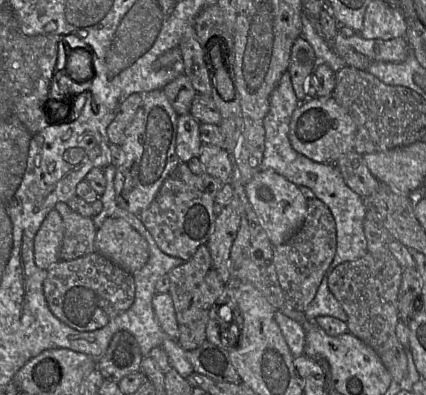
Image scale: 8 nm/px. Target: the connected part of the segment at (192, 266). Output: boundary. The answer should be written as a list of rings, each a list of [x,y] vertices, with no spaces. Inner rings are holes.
[[[206,244],[199,246],[190,260],[171,269],[167,274],[170,279],[169,294],[173,300],[180,330],[177,342],[183,349],[190,351],[207,341],[206,328],[209,312],[216,300],[226,290],[227,284],[222,282],[215,269]]]

